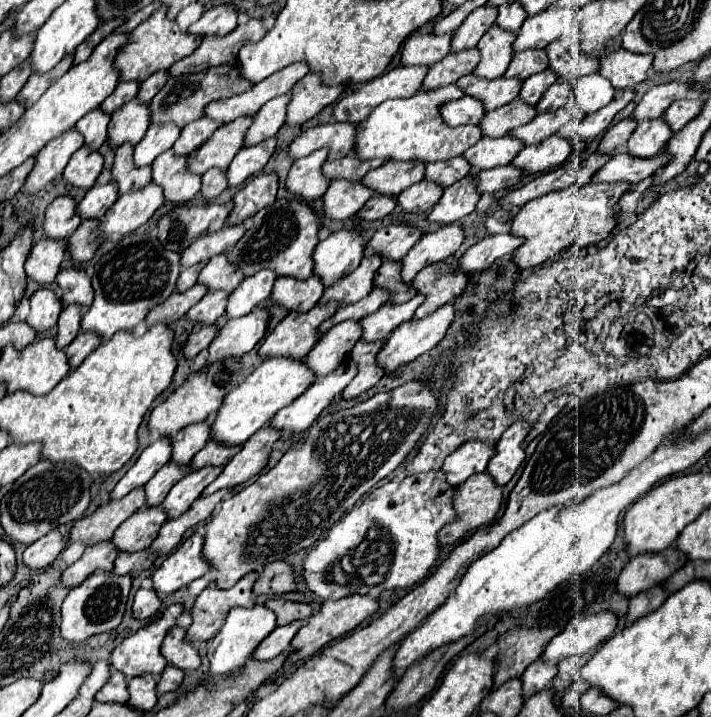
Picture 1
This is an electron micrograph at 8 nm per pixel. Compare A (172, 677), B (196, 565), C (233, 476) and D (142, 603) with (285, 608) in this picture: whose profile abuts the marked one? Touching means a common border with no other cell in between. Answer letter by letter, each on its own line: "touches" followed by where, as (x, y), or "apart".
A: apart
B: apart
C: apart
D: apart

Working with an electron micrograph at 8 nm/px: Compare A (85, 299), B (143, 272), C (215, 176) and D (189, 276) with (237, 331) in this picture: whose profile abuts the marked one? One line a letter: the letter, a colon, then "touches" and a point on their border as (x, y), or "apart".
A: apart
B: apart
C: apart
D: apart

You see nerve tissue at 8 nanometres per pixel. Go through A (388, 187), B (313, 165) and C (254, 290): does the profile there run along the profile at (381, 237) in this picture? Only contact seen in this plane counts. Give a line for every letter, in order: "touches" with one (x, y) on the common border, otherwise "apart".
A: apart
B: apart
C: apart

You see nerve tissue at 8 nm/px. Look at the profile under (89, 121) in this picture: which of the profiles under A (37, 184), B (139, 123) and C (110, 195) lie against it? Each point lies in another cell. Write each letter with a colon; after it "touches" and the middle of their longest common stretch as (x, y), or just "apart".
A: touches (80, 134)
B: touches (107, 127)
C: apart

